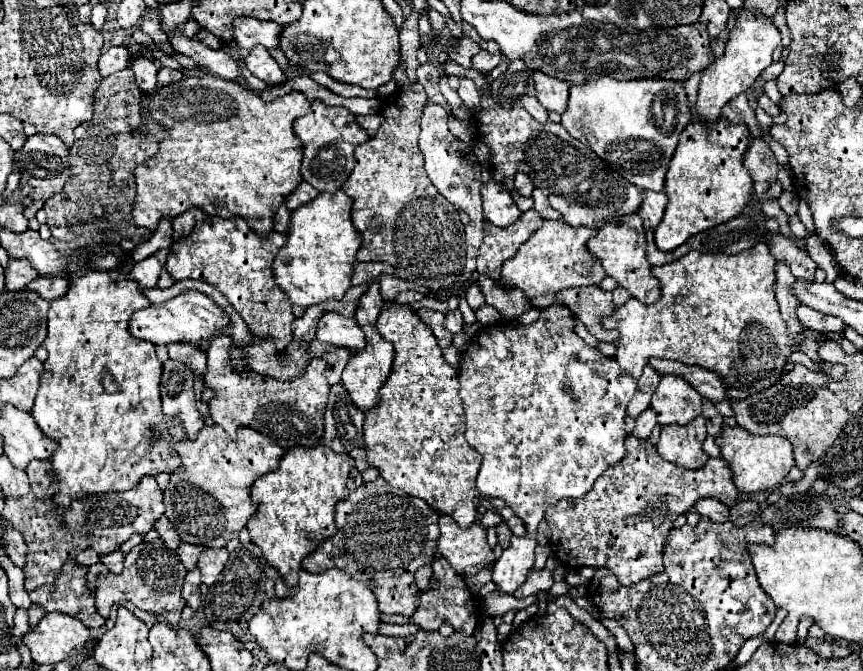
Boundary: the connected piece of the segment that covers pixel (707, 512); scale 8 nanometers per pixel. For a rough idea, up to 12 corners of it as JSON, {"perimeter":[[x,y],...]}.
{"perimeter":[[714,497],[696,503],[696,511],[716,523],[728,519],[728,507]]}

